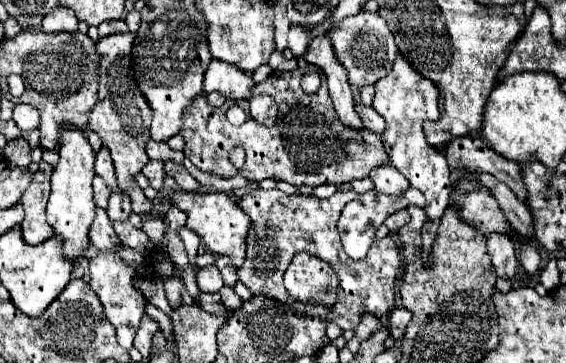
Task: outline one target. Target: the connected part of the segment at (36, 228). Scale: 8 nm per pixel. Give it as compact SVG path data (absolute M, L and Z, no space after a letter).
M41 161L37 173L33 173L33 181L31 181L29 189L21 197L21 203L25 207L25 219L21 223L23 239L31 245L39 245L53 235L53 229L45 219L51 171L53 171L53 167L49 163Z

